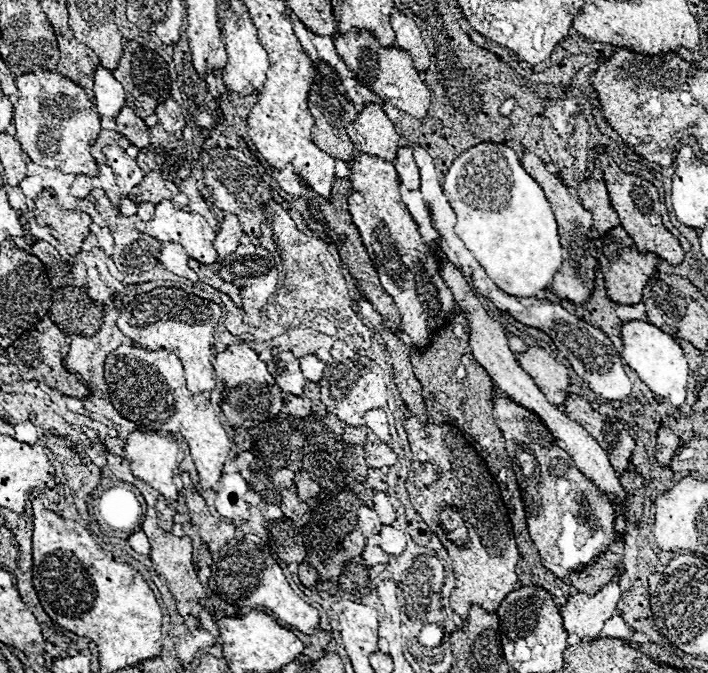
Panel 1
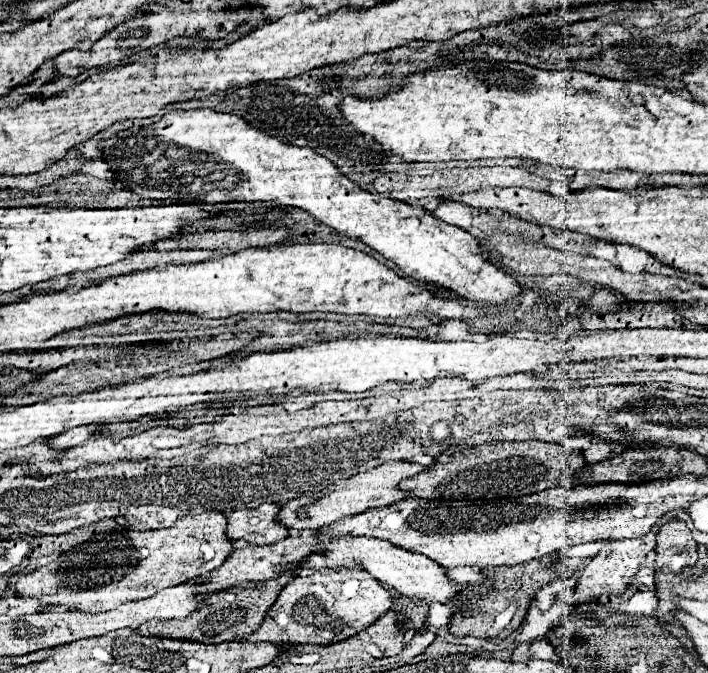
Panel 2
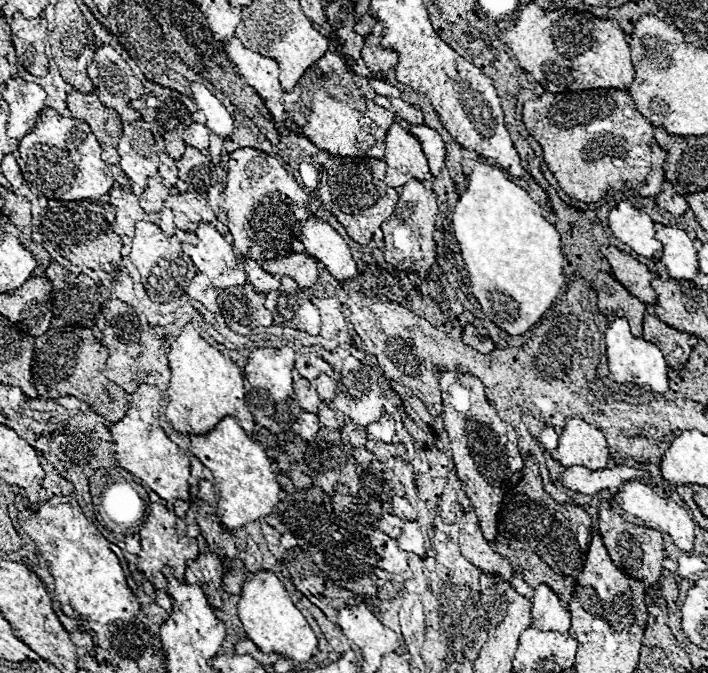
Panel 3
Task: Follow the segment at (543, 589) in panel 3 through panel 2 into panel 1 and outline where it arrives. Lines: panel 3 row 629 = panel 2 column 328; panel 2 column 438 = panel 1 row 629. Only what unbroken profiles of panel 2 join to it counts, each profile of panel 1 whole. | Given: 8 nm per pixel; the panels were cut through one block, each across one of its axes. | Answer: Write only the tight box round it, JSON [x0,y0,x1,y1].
[562,574,620,640]

